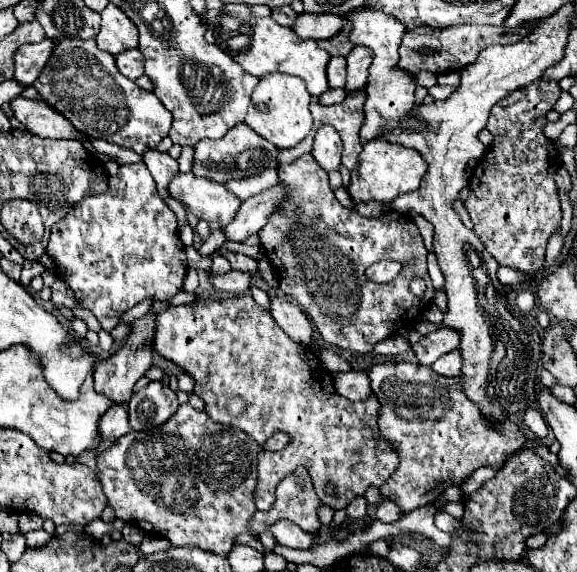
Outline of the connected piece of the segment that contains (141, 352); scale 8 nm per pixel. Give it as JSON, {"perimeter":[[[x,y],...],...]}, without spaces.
{"perimeter":[[[146,313],[144,317],[134,321],[134,331],[128,337],[126,345],[108,357],[106,361],[98,363],[94,369],[94,389],[100,391],[102,395],[108,395],[112,403],[128,403],[128,399],[134,395],[134,387],[140,377],[150,369],[152,365],[152,337],[154,337],[154,327],[156,327],[156,315]]]}

